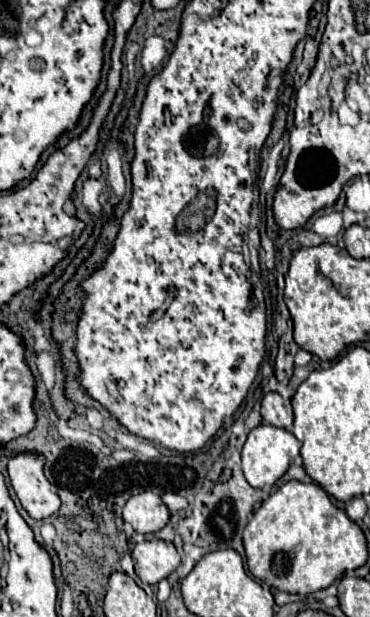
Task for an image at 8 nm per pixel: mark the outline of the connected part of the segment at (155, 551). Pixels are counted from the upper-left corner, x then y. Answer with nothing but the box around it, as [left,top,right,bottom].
[132,540,179,584]

